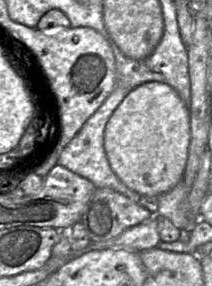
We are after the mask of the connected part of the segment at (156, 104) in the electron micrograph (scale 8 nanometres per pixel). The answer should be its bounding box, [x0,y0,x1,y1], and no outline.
[104,81,191,197]

